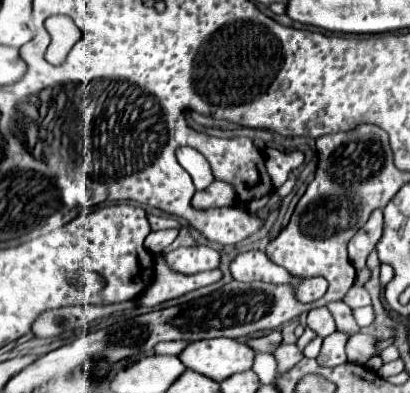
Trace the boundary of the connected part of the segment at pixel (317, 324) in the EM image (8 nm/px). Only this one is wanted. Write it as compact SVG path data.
M319 307L319 309L311 309L307 315L307 325L319 335L319 337L327 337L335 331L335 321L329 313L327 307Z

